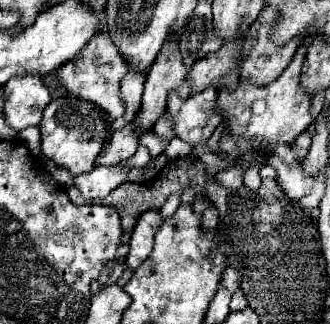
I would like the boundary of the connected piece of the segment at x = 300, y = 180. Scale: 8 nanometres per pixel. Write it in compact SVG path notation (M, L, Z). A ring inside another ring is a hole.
M271 155L267 159L269 165L273 165L279 173L279 183L283 185L285 193L289 199L301 199L303 195L307 195L313 187L313 177L305 177L303 175L303 167L297 165L297 167L287 167L277 155Z

